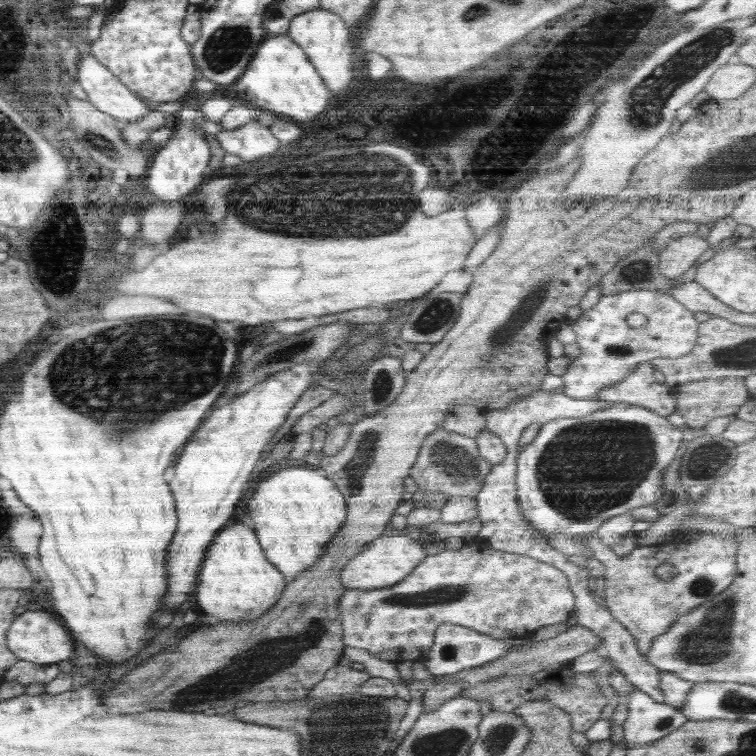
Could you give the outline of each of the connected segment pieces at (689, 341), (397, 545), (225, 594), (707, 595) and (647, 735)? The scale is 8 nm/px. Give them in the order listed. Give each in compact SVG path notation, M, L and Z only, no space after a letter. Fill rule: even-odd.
M630 290L614 296L600 297L597 304L584 311L573 321L567 321L575 334L576 342L581 348L581 355L570 363L567 371L560 377L563 385L562 394L572 399L597 399L599 390L624 380L641 362L652 362L653 358L678 358L688 354L698 338L699 323L694 313L688 310L674 297L652 290ZM628 314L644 314L648 322L640 328L632 328L626 323Z
M388 532L368 544L352 557L340 573L340 584L346 589L372 590L392 586L406 578L419 562L428 556L423 545L407 535L392 535Z
M229 522L215 534L201 565L202 569L199 570L194 589L198 590L200 608L206 615L217 618L218 622L250 622L260 618L276 604L288 583L288 578L267 559L256 531L242 522Z
M596 534L585 536L586 543L591 549L593 562L601 568L601 576L605 579L605 611L611 613L620 625L634 638L638 652L643 655L652 650L652 642L660 634L664 634L678 618L689 614L703 602L712 600L730 586L737 573L736 553L738 550L737 538L700 535L698 542L692 541L665 541L661 545L637 546L632 553L619 557L611 547L602 544ZM660 564L672 564L678 574L670 580L660 580L654 575L654 570Z
M634 688L628 701L627 719L623 724L628 749L652 744L687 721L679 709L652 700L642 690Z

